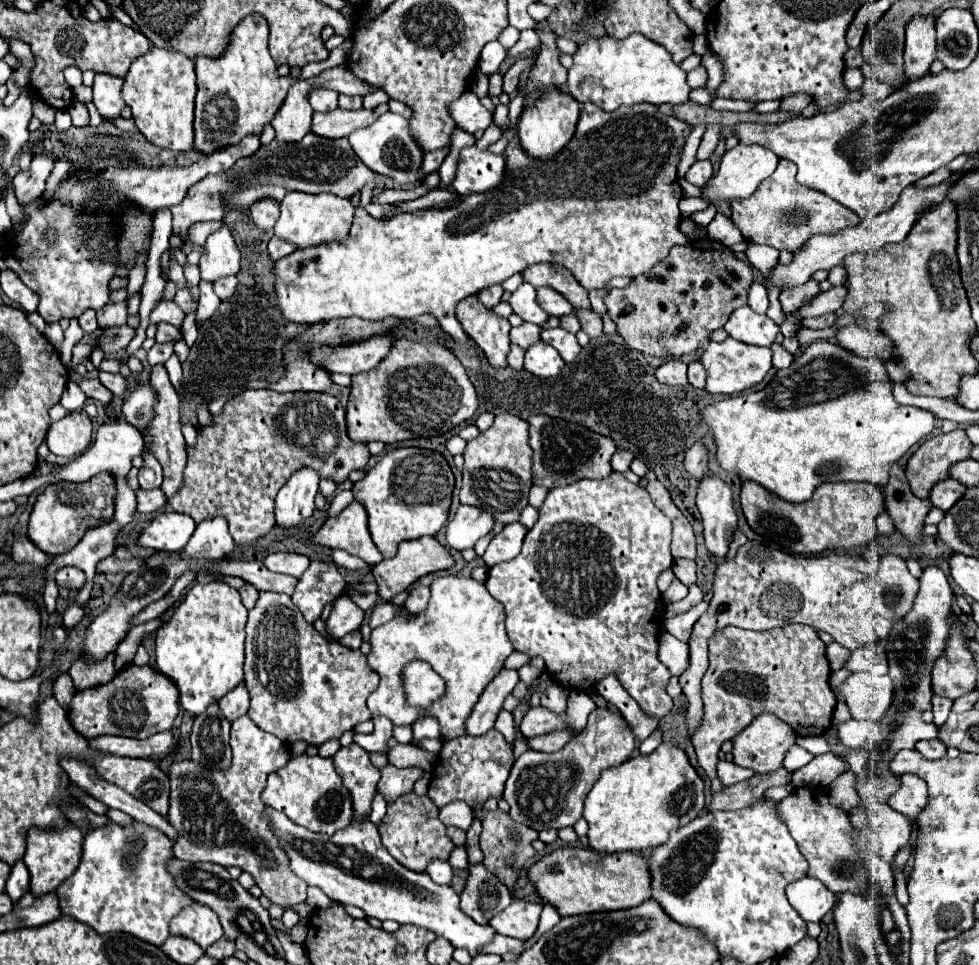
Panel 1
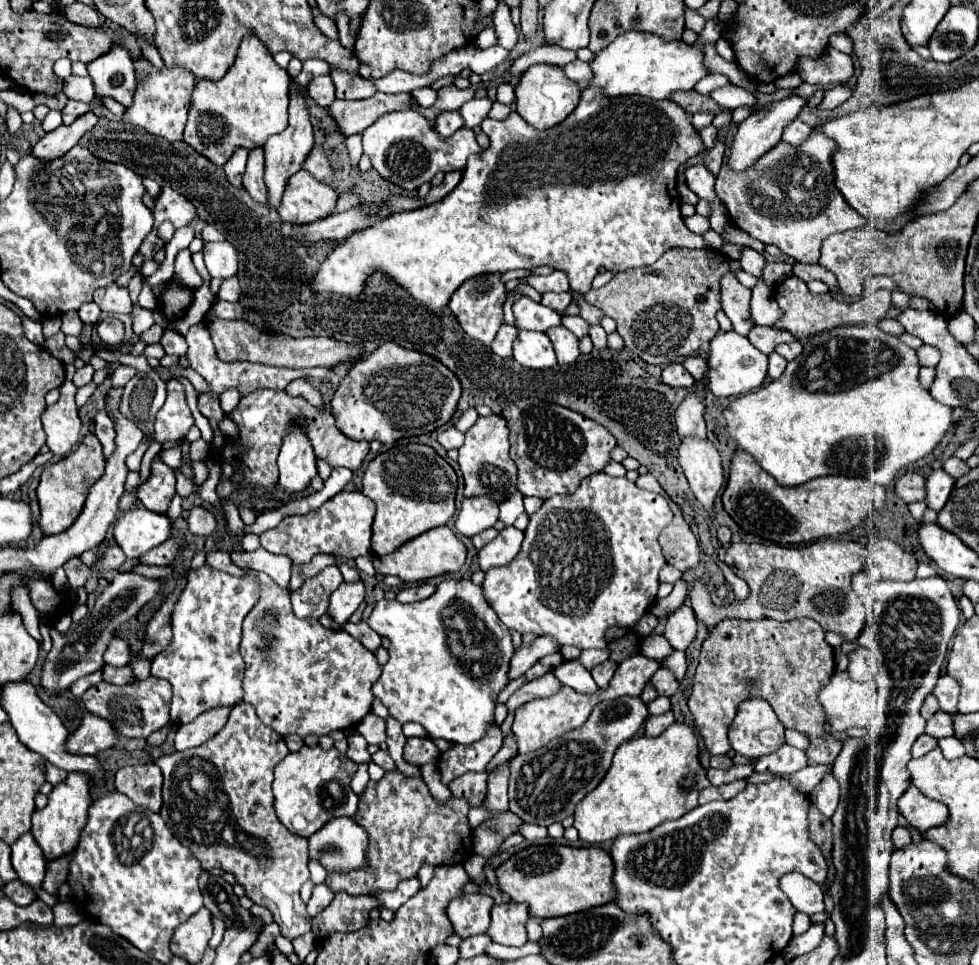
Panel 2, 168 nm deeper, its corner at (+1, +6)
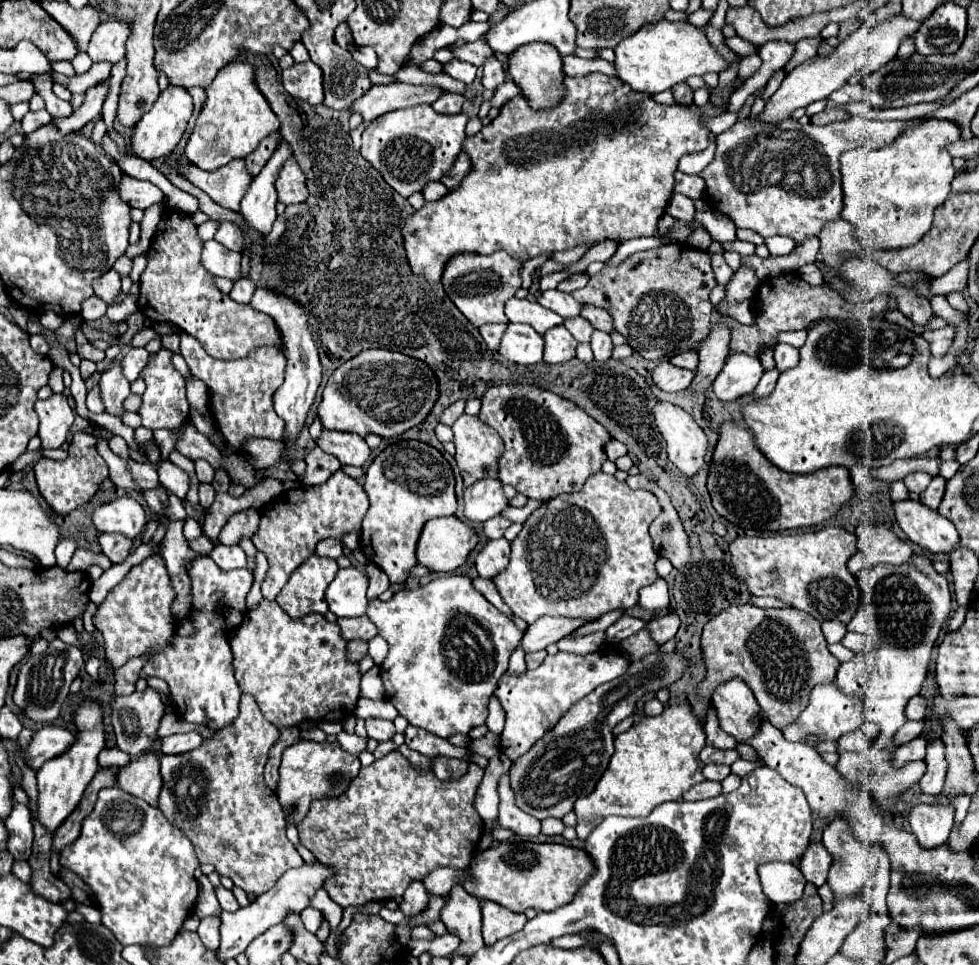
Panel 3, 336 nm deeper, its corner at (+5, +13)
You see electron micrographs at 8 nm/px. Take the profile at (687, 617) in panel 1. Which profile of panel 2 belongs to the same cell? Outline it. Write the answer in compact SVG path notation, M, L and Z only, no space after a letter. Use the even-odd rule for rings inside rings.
M681 606L665 622L663 636L669 640L669 644L675 650L687 650L687 646L691 644L695 634L697 634L697 622L695 622L693 608L689 608L689 606Z

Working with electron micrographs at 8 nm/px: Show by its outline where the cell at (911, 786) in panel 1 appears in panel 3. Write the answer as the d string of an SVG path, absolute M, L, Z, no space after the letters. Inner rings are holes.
M915 805L907 819L913 835L923 847L939 847L947 843L949 831L953 827L955 809L949 805Z

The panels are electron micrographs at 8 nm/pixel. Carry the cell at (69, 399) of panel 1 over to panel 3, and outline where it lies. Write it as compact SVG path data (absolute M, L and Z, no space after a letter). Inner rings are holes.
M145 327L145 329L141 329L139 333L135 333L131 345L133 345L133 347L145 347L145 345L147 345L151 339L155 339L155 337L159 337L159 333L157 333L153 327Z

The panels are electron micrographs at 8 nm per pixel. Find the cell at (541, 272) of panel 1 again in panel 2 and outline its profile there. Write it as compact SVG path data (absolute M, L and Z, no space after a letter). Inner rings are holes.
M573 294L573 298L579 302L579 306L581 306L581 318L583 320L587 320L587 322L591 322L591 324L599 324L601 322L601 318L603 318L603 312L601 310L597 310L595 306L589 306L579 294Z

